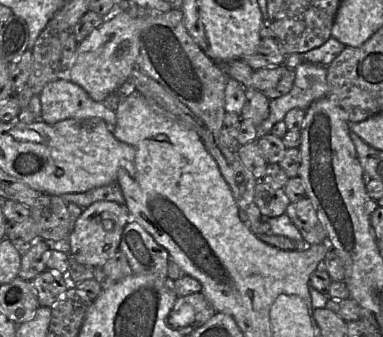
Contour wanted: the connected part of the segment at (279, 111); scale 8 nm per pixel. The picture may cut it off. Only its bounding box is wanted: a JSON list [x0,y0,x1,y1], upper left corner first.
[258,62,328,137]

